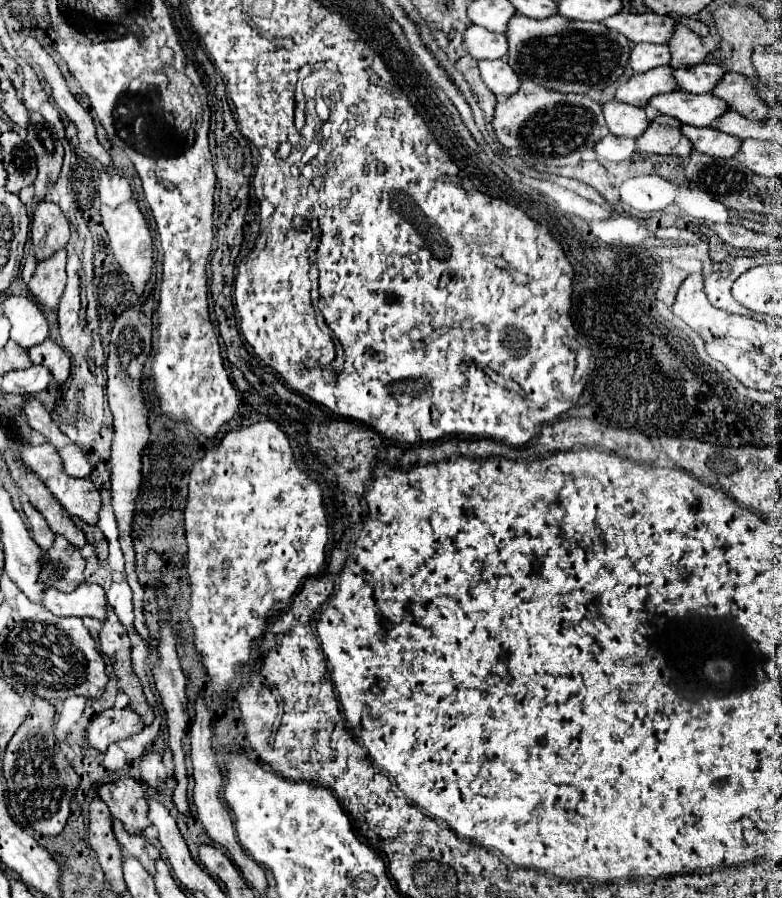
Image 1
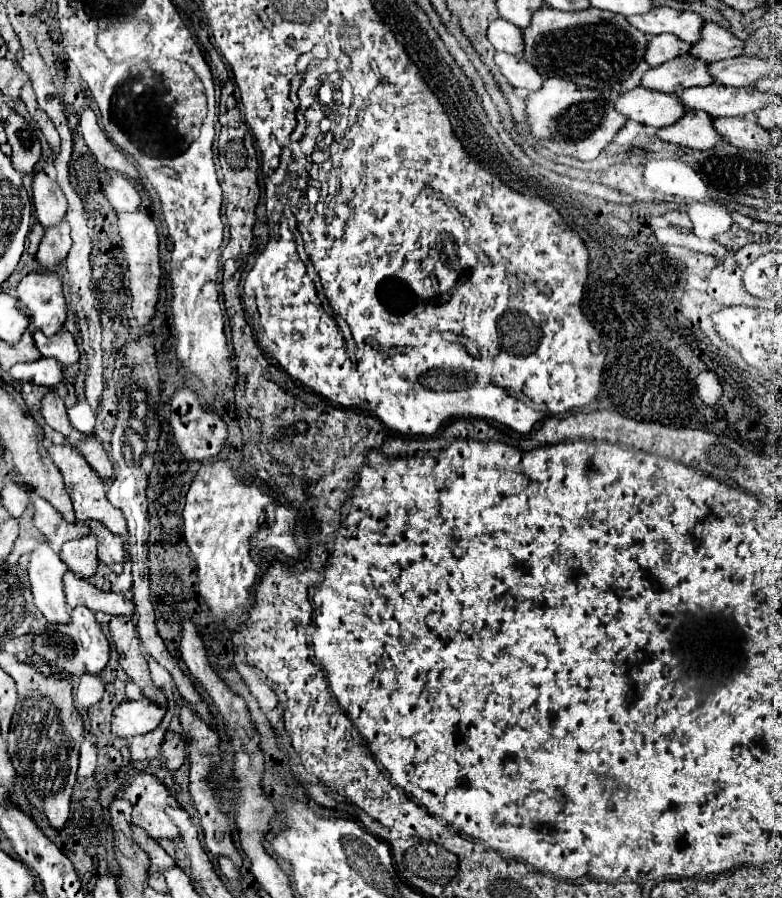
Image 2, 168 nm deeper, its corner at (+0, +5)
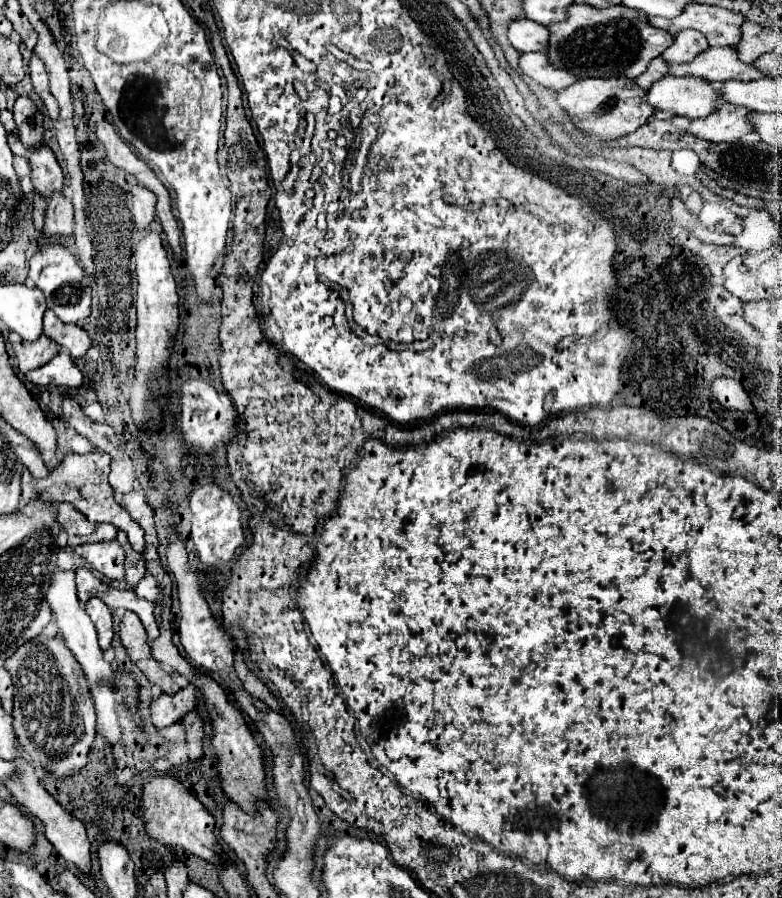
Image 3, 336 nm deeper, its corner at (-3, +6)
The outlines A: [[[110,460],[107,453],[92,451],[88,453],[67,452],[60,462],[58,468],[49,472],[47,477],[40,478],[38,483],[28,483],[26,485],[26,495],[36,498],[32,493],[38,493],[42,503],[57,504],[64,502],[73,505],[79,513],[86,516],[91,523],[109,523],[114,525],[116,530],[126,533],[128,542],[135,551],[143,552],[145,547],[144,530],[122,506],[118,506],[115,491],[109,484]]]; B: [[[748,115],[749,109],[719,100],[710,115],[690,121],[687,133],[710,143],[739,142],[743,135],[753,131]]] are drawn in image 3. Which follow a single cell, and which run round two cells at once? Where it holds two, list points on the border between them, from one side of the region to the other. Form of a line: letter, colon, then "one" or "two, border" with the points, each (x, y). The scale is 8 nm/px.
A: one
B: one

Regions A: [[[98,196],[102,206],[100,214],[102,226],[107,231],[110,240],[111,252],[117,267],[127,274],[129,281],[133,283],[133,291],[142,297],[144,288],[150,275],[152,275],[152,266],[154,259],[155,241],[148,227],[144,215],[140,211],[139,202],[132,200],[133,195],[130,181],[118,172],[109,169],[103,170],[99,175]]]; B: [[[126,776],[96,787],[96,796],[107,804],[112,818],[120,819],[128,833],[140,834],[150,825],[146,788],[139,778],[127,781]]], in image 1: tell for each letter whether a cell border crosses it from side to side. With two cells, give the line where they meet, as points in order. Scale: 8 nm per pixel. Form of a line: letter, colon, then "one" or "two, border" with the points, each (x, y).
A: two, border (131, 200), (126, 200), (114, 207), (102, 204)
B: one

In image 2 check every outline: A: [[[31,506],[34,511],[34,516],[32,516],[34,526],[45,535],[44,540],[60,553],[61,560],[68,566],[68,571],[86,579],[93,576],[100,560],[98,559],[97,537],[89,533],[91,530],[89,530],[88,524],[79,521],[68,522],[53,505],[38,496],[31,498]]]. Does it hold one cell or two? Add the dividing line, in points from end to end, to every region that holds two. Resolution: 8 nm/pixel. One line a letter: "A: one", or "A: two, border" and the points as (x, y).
A: two, border (90, 536), (69, 540), (59, 551)

